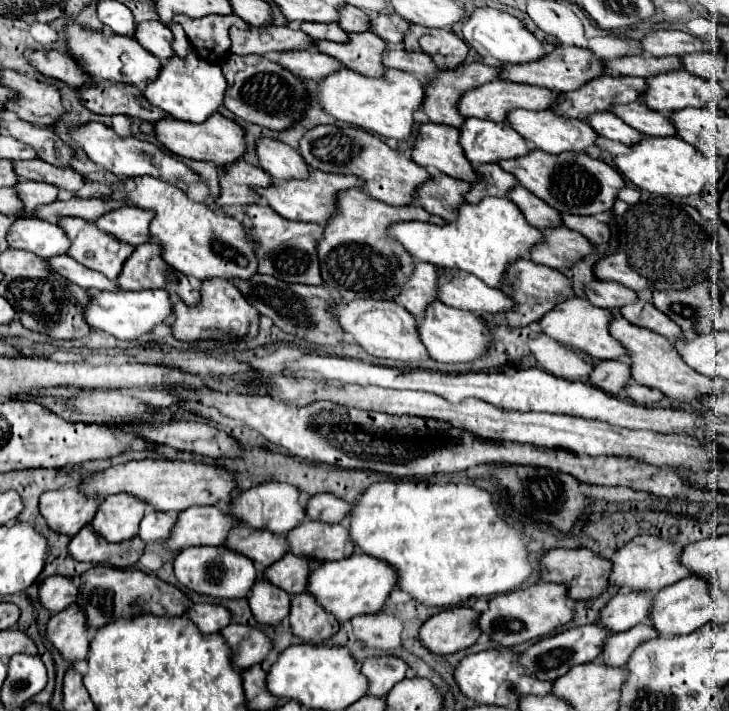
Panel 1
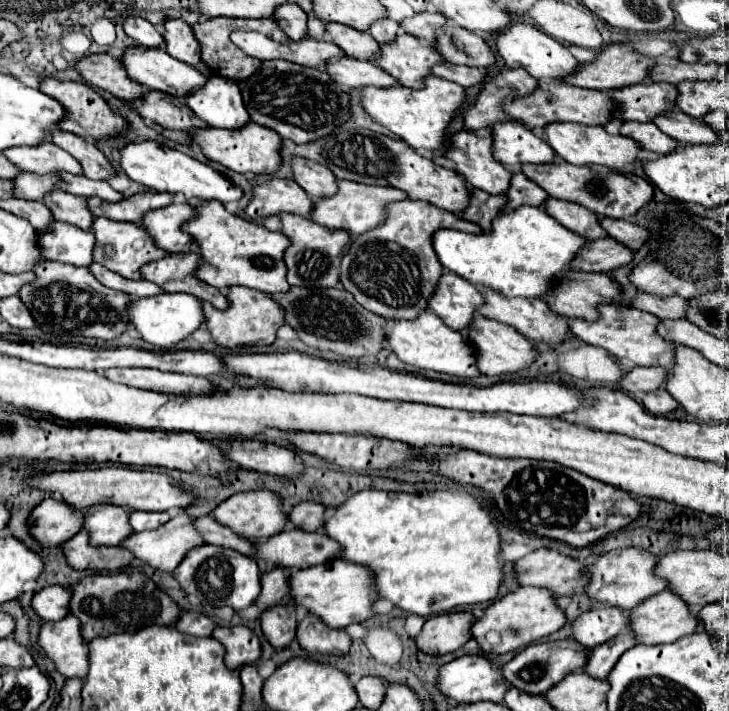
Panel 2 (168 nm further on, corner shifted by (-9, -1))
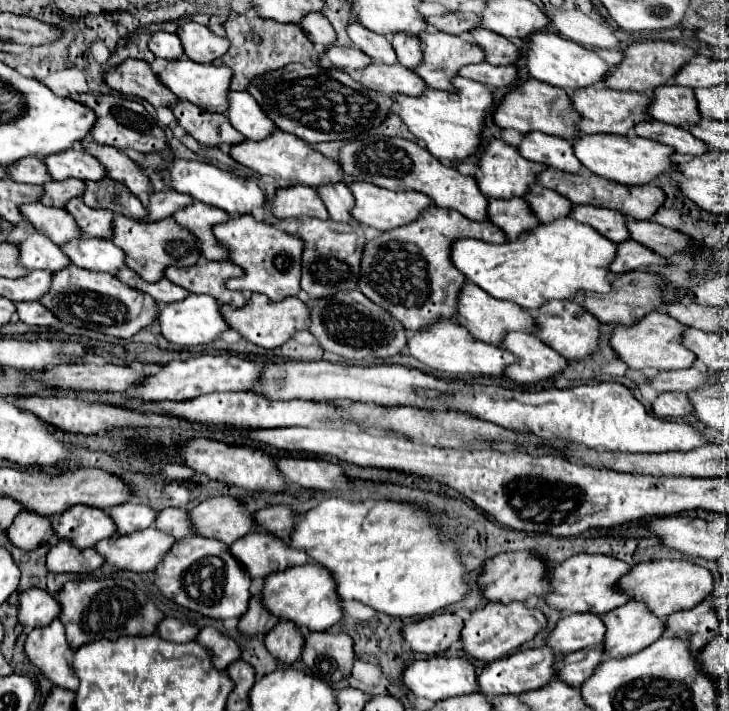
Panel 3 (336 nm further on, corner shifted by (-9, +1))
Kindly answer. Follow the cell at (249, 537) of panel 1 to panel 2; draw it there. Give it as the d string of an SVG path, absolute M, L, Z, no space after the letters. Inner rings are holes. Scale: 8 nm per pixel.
M211 515L197 517L195 529L203 535L203 541L209 543L209 545L229 547L229 549L235 549L235 551L239 551L243 555L251 555L251 557L255 555L255 547L247 539L243 539L243 537L235 535L231 529L219 525Z

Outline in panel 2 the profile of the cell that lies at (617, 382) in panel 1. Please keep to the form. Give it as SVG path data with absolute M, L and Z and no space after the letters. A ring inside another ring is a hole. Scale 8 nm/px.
M633 367L619 383L627 393L647 393L663 389L663 379L667 379L665 367Z

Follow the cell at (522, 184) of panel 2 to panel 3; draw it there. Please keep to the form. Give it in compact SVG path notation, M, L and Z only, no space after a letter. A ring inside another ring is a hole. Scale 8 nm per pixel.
M539 183L531 187L531 191L525 195L525 199L541 223L555 221L555 217L569 215L571 205L573 205L563 195L551 191L551 189L545 189Z

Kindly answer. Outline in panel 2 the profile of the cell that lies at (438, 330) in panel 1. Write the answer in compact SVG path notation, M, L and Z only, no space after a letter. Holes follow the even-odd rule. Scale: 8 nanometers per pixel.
M477 317L475 325L469 331L463 331L463 335L475 345L477 349L477 365L481 369L483 375L511 375L511 373L519 373L523 369L527 369L535 357L537 357L537 349L533 347L533 343L523 337L517 329L503 325L495 319L487 319L487 317Z

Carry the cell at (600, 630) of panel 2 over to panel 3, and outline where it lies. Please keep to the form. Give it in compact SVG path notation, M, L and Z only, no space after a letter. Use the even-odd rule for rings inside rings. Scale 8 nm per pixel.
M569 613L549 633L547 645L557 655L595 647L605 639L605 623L595 613Z

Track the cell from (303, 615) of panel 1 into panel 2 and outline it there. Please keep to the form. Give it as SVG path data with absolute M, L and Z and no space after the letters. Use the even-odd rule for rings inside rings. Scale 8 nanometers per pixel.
M311 613L297 627L297 641L309 655L341 657L349 653L351 637L343 629L329 629Z

